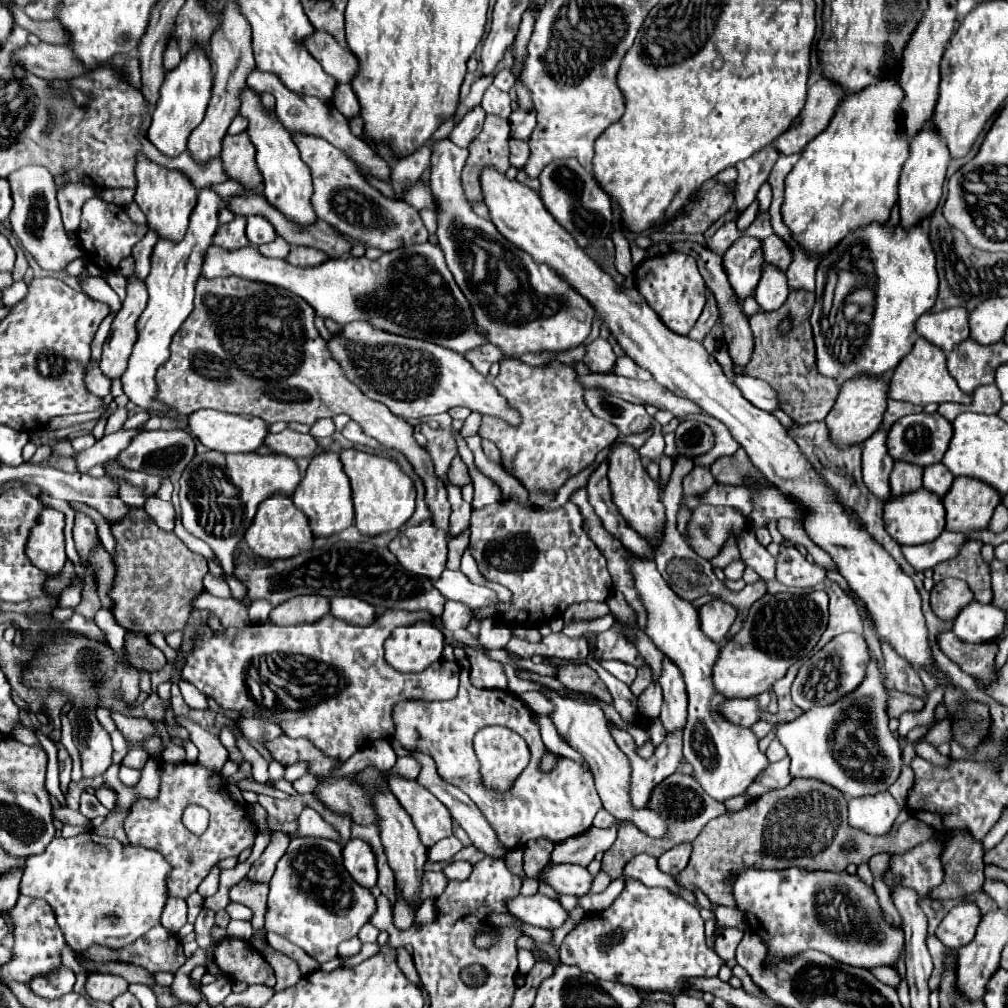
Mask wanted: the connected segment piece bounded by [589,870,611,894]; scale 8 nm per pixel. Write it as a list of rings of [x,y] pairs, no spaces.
[[[600,871],[594,878],[589,894],[600,893],[604,891],[610,884],[611,879],[607,873]]]

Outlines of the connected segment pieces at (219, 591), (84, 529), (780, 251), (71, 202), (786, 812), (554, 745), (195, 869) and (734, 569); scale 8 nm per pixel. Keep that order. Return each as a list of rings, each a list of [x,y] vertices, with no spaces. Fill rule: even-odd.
[[[210,571],[203,580],[205,590],[216,597],[232,598],[230,588],[223,577],[217,578]]]
[[[77,513],[75,515],[75,527],[73,527],[73,539],[75,539],[75,547],[77,547],[77,553],[85,559],[85,563],[89,565],[87,557],[89,557],[89,551],[93,549],[95,545],[95,533],[97,533],[97,525],[93,523],[93,519],[89,515],[83,515],[83,513]]]
[[[771,235],[763,241],[763,253],[765,253],[765,263],[773,263],[779,269],[787,269],[787,265],[791,265],[793,253],[791,253],[789,245],[775,235]]]
[[[79,183],[61,185],[61,189],[57,191],[57,201],[67,233],[75,233],[79,229],[79,215],[83,203],[99,193],[101,189],[95,185],[79,185]]]
[[[795,779],[785,789],[761,795],[739,813],[709,821],[693,841],[689,865],[679,873],[677,881],[691,891],[701,889],[717,905],[733,907],[733,893],[731,887],[725,885],[725,877],[731,871],[743,871],[747,867],[743,855],[755,855],[755,867],[759,869],[785,869],[795,865],[805,869],[843,871],[847,863],[867,863],[871,855],[881,851],[905,853],[933,835],[935,831],[929,829],[929,825],[913,817],[909,817],[893,837],[871,837],[863,831],[855,831],[847,825],[847,799],[841,791],[817,779]]]
[[[537,715],[535,719],[537,719],[537,723],[541,725],[541,737],[543,737],[543,743],[547,745],[549,751],[585,763],[585,759],[583,759],[579,753],[575,753],[575,751],[573,751],[573,749],[571,749],[571,747],[569,747],[561,737],[559,737],[559,733],[557,733],[555,725],[551,723],[551,719],[547,719],[547,717],[539,717],[539,715]]]
[[[161,763],[159,775],[161,775],[159,801],[135,801],[131,813],[125,819],[125,831],[131,845],[157,849],[171,863],[173,871],[169,873],[167,881],[169,897],[189,897],[215,863],[227,857],[239,857],[239,853],[245,847],[251,847],[257,829],[247,819],[245,809],[233,805],[221,781],[223,777],[219,773],[207,771],[197,763],[179,763],[179,765]],[[193,803],[203,805],[211,813],[209,827],[203,835],[193,835],[189,829],[185,829],[181,821],[183,809]]]
[[[734,561],[724,569],[726,579],[738,580],[742,578],[745,570],[745,564],[742,561]]]

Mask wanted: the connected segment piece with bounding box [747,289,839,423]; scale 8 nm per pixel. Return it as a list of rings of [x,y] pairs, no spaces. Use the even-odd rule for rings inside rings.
[[[793,289],[781,309],[759,311],[749,317],[755,349],[753,349],[751,361],[747,363],[747,373],[767,381],[775,389],[779,397],[779,407],[795,423],[825,419],[839,393],[839,383],[831,377],[823,377],[815,369],[815,341],[813,341],[813,333],[809,325],[813,303],[815,303],[815,293],[805,289]],[[783,313],[793,317],[793,331],[787,333],[785,337],[779,337],[777,325],[779,325],[779,319],[783,319]]]

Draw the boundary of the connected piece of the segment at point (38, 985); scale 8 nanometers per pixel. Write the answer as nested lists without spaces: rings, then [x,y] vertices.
[[[61,965],[57,973],[53,973],[49,977],[37,977],[35,981],[29,983],[29,987],[37,997],[53,1001],[53,999],[59,999],[59,997],[71,993],[73,991],[73,983],[75,983],[73,971]]]

